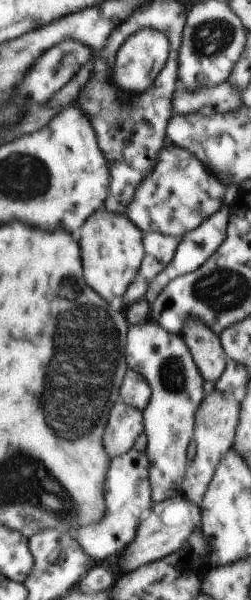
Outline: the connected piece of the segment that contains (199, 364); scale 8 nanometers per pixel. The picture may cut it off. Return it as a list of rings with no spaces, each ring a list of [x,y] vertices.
[[[190,318],[181,327],[180,336],[188,346],[200,375],[206,381],[215,382],[222,375],[228,360],[219,335],[207,328],[204,322]]]

